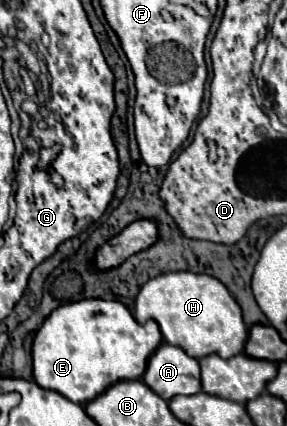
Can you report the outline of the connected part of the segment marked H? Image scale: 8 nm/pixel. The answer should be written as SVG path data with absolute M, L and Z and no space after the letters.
M178 271L178 273L164 273L160 277L154 277L140 289L136 297L134 317L138 323L146 323L148 319L154 319L160 325L160 331L167 343L184 347L184 351L196 359L206 357L208 353L218 353L220 357L232 357L244 349L244 343L248 337L248 329L242 321L242 311L234 301L234 297L228 293L228 289L220 281L202 273L196 275L190 271Z

